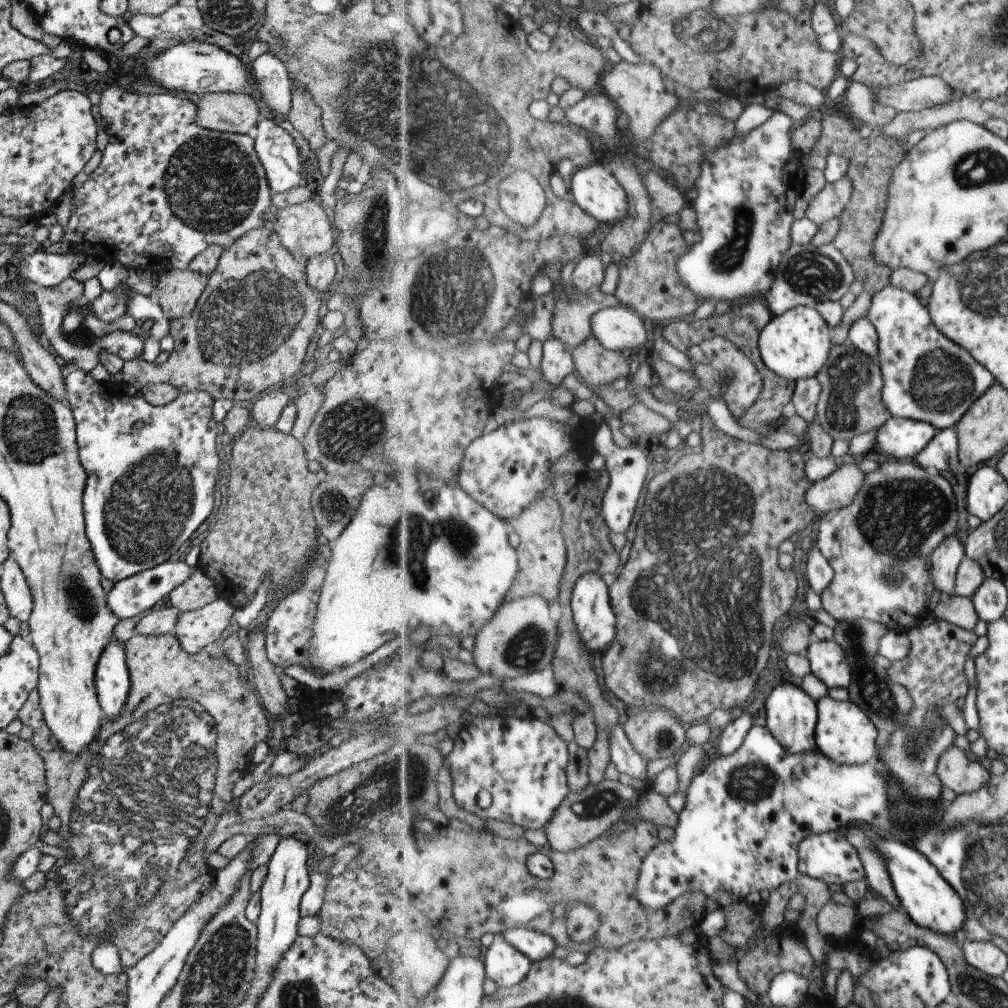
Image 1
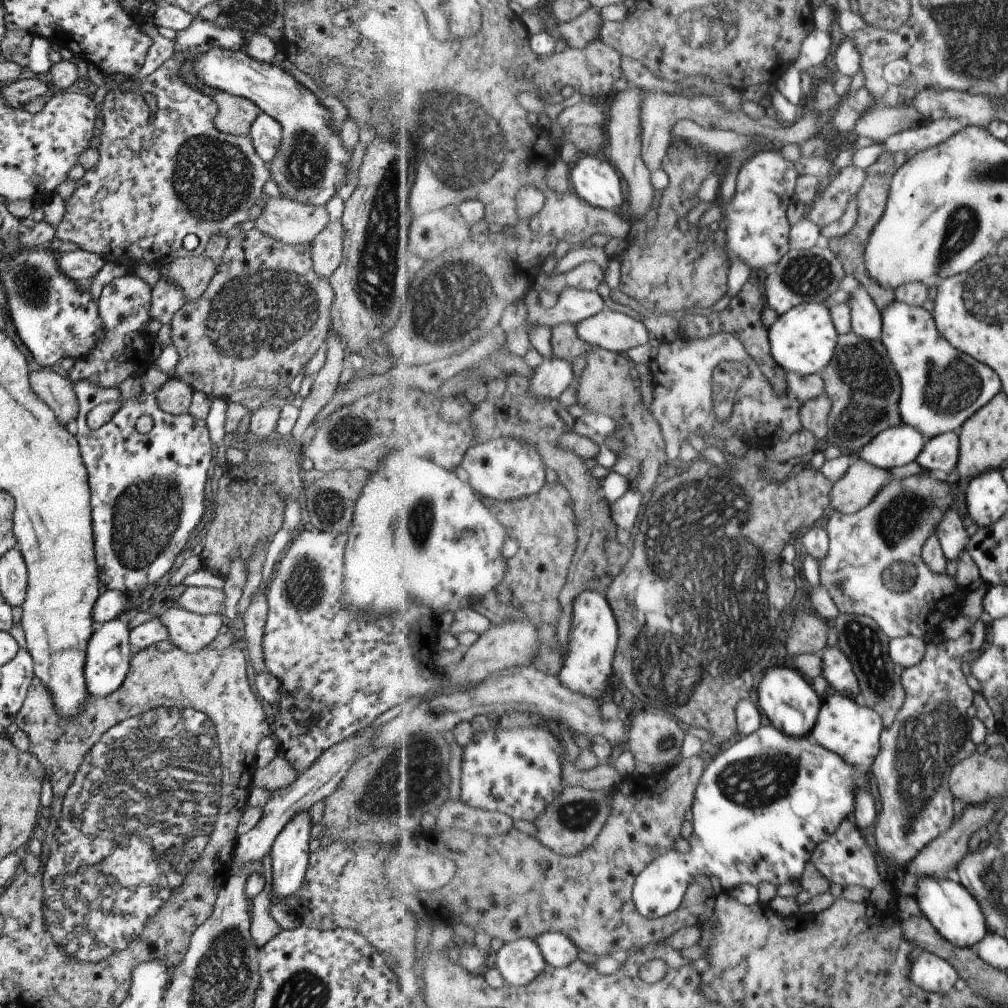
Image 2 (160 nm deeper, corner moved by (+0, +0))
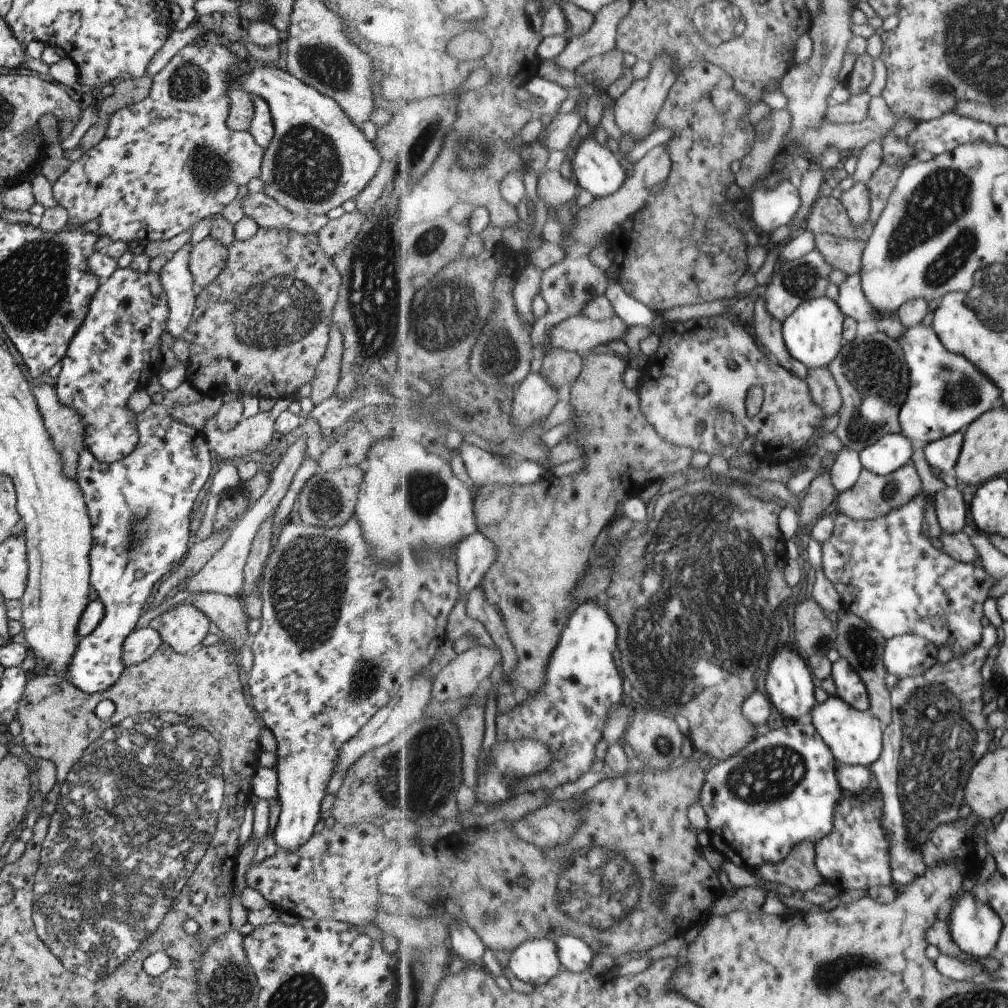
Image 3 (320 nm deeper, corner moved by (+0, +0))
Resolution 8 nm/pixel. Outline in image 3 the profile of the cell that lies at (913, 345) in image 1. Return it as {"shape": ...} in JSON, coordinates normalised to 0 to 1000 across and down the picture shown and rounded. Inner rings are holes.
{"shape":[[[913,319],[911,323],[899,327],[899,333],[895,333],[895,337],[891,335],[905,369],[905,386],[894,408],[897,432],[905,438],[926,440],[952,430],[952,427],[962,424],[976,411],[984,408],[986,399],[996,391],[988,377],[976,371],[956,351],[947,351],[941,347],[925,323],[919,324]]]}

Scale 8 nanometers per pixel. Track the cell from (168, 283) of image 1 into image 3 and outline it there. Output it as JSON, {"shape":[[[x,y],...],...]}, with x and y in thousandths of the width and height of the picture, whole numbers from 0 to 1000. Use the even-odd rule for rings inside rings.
{"shape":[[[204,234],[194,244],[189,246],[187,256],[187,266],[190,271],[192,282],[199,286],[208,284],[222,264],[226,256],[225,246],[216,238]]]}

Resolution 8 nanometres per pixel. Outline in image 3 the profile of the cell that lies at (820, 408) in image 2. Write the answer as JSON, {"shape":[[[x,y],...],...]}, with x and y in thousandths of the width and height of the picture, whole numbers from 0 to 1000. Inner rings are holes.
{"shape":[[[823,364],[806,366],[801,379],[808,397],[812,399],[812,403],[817,405],[817,409],[821,409],[821,415],[833,410],[837,403],[837,395],[833,381]]]}

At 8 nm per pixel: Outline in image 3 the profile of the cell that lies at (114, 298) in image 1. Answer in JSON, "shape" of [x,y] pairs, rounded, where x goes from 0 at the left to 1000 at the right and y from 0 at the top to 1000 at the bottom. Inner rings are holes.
{"shape":[[[129,265],[117,266],[103,282],[98,283],[91,294],[87,312],[77,325],[77,329],[71,334],[71,339],[60,358],[62,367],[53,377],[60,401],[73,405],[81,413],[84,425],[83,439],[87,440],[87,446],[99,458],[111,459],[121,456],[137,440],[135,410],[127,406],[127,395],[136,386],[144,385],[147,377],[161,366],[159,333],[165,328],[165,317],[167,317],[165,290],[159,282],[157,271],[137,270]]]}

